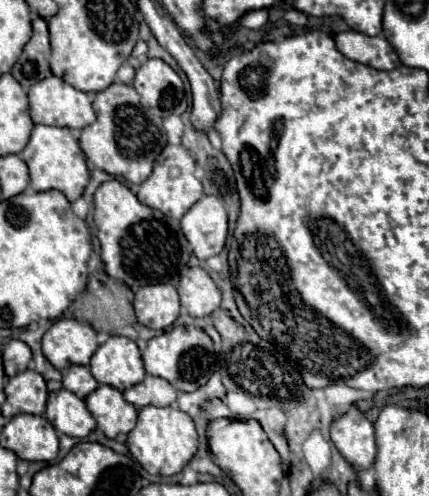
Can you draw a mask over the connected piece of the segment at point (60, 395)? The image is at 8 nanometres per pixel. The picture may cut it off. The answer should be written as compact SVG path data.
M64 388L48 394L46 418L58 432L72 438L86 438L96 428L84 400Z

